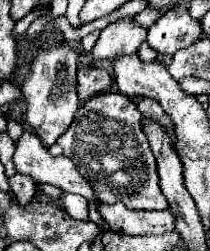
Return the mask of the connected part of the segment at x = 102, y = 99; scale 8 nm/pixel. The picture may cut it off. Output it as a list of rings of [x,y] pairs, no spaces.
[[[105,92],[89,98],[79,106],[75,122],[57,142],[63,154],[71,158],[83,174],[99,190],[99,200],[107,204],[123,202],[133,210],[167,210],[167,200],[159,190],[155,156],[141,128],[141,114],[131,98],[119,92]]]

